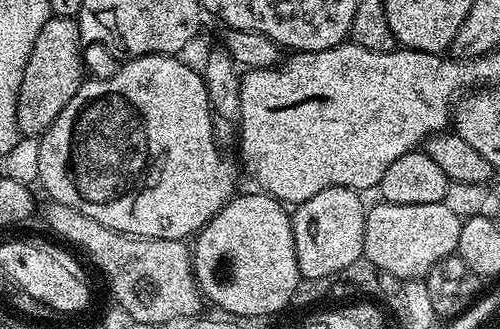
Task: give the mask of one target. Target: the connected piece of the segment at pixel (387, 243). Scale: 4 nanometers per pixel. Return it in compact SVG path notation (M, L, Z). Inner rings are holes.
M377 202L365 214L364 259L370 260L377 272L393 274L402 281L420 280L428 274L435 262L456 253L462 223L463 220L453 214L444 202L427 206Z

